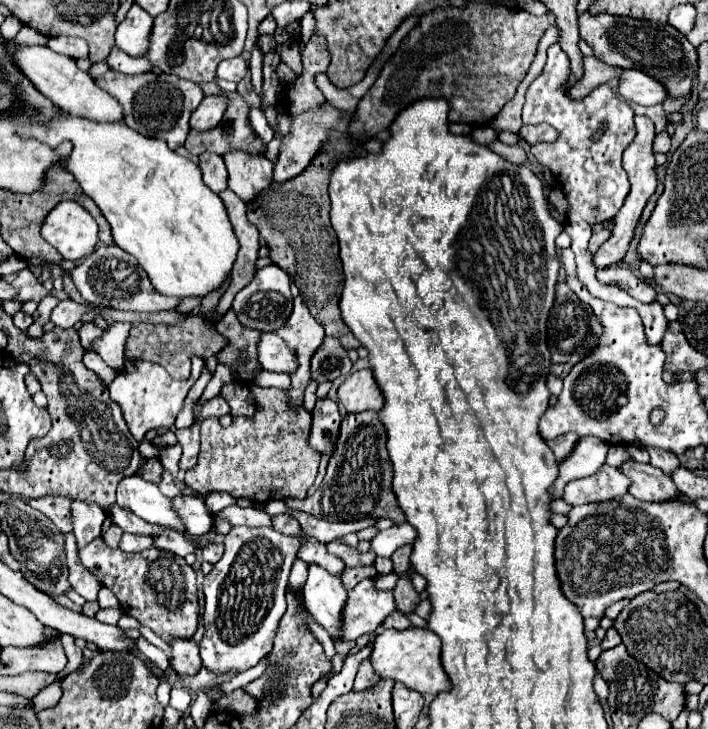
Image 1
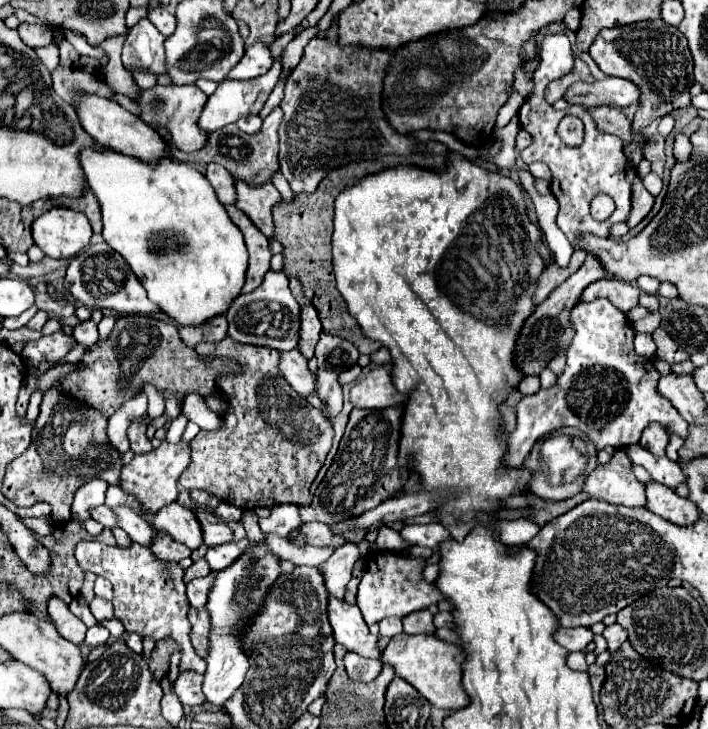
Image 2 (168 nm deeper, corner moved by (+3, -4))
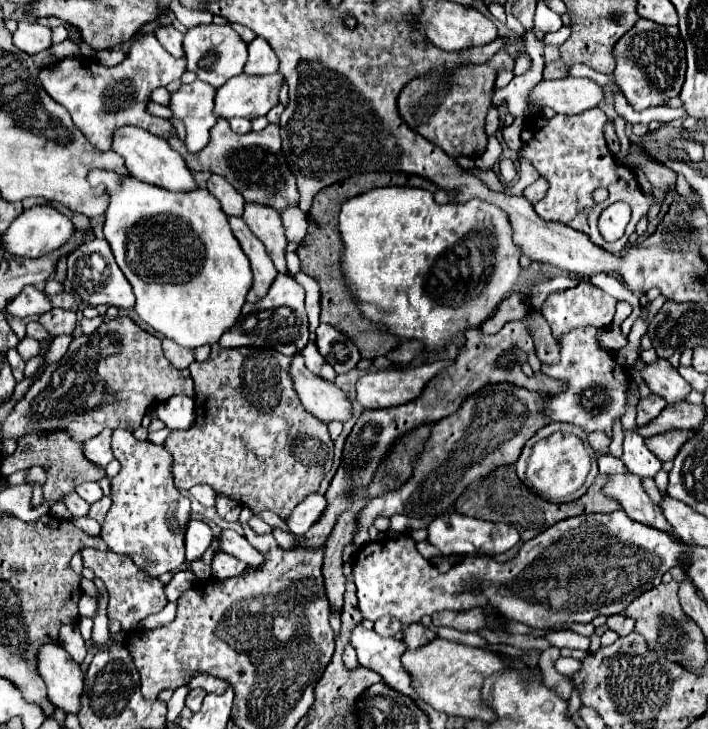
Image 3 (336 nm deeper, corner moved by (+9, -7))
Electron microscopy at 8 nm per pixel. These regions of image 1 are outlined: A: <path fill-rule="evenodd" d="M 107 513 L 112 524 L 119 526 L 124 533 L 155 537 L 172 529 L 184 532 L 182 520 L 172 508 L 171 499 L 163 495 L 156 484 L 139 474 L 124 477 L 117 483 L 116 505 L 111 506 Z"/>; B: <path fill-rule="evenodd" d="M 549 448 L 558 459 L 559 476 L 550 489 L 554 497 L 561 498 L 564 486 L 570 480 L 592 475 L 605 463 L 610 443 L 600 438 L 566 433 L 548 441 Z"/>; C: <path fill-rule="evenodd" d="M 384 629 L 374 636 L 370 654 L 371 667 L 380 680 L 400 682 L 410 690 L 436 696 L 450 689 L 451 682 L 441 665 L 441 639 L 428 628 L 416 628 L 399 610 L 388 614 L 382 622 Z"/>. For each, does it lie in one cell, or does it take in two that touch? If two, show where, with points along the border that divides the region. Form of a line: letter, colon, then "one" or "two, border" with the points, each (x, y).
A: two, border (116, 505), (151, 523), (172, 528)
B: two, border (579, 436), (569, 453), (559, 460)
C: two, border (411, 626), (405, 629), (384, 629)

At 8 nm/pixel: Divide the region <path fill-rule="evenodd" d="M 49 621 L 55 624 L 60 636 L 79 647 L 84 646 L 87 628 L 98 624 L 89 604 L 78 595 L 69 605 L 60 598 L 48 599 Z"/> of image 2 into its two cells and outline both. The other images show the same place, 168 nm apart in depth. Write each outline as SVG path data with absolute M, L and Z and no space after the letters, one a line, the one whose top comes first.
M78 595L72 603L69 604L69 609L74 614L74 616L80 618L86 627L93 626L98 624L96 618L91 613L89 604L85 602L85 599L82 596Z
M53 597L48 599L47 610L49 621L55 624L60 636L79 647L84 646L84 638L88 629L80 618L72 614L69 605L66 605L60 598Z

